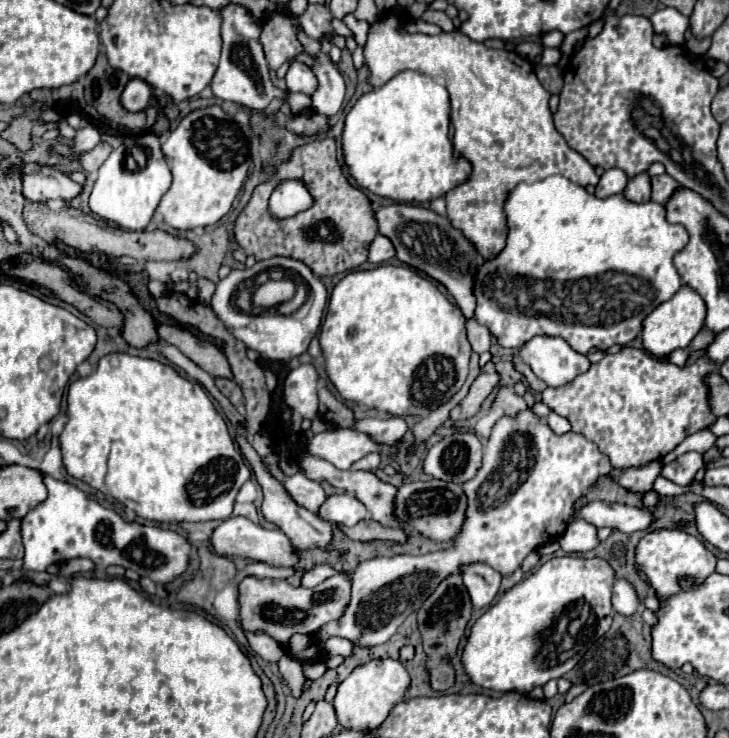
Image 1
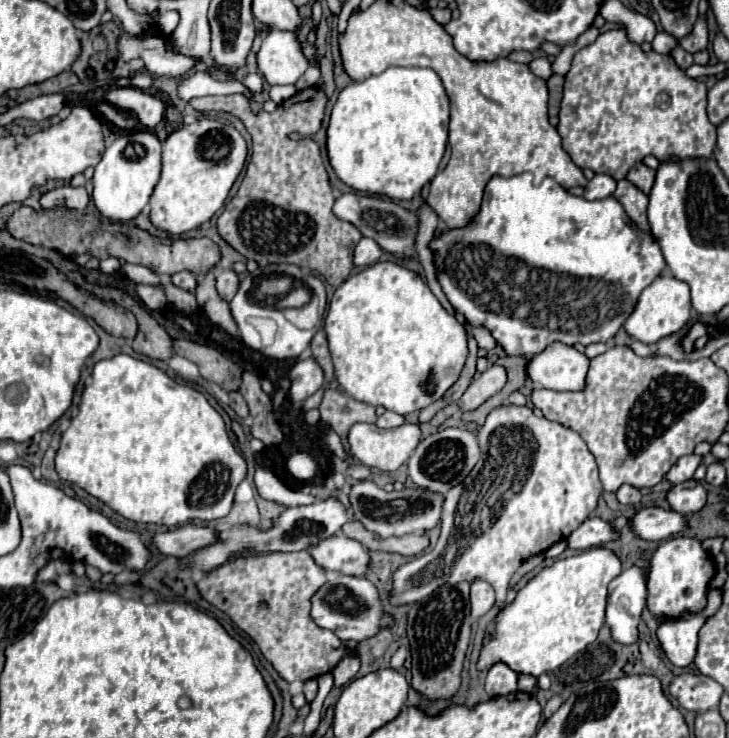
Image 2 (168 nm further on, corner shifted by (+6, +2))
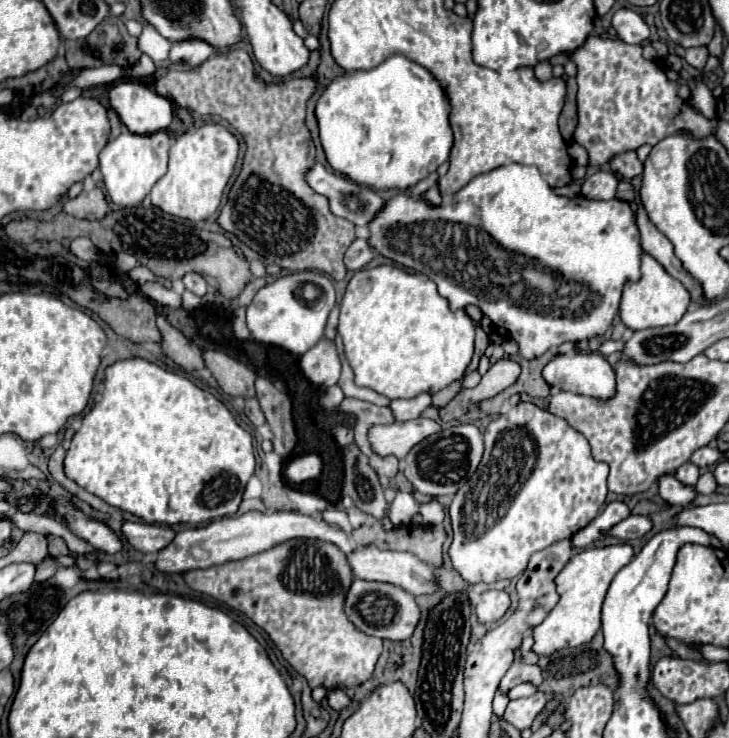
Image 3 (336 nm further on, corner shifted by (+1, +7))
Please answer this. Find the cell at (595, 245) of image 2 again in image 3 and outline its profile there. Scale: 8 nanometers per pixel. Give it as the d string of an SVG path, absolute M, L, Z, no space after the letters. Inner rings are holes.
M517 163L499 167L499 169L493 169L491 173L475 177L469 185L459 189L441 207L431 207L423 199L413 199L411 195L397 195L391 201L387 201L383 211L369 223L369 231L371 231L369 245L377 253L381 253L381 255L405 265L405 267L411 267L419 273L425 273L429 279L433 279L439 287L439 293L445 299L449 299L451 309L463 309L467 305L477 305L483 311L483 315L487 315L493 321L493 325L501 337L505 337L505 339L509 337L519 345L519 355L525 359L533 359L533 357L543 355L549 349L557 349L565 341L579 343L583 339L603 335L611 327L615 315L619 313L623 285L627 281L639 281L639 277L641 277L643 249L641 249L641 241L639 241L639 229L633 221L633 211L627 201L621 201L617 197L611 201L591 201L585 197L569 199L569 197L557 195L553 191L553 187L541 177L541 173L535 167L517 165Z

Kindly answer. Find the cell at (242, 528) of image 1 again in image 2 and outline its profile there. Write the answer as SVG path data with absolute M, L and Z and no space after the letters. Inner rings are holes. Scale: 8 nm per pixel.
M184 524L184 526L178 526L174 530L154 534L152 544L164 556L182 558L194 550L200 550L202 546L208 546L214 540L216 540L216 532L212 526Z

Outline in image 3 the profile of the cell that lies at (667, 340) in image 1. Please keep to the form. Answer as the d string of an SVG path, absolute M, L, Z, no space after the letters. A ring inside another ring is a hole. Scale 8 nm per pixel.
M643 255L641 263L641 279L637 283L627 283L623 289L623 299L621 299L621 319L623 323L633 329L649 329L649 327L665 327L665 325L675 325L679 317L687 311L691 305L691 293L683 287L681 281L671 277L663 265L659 265L651 255Z

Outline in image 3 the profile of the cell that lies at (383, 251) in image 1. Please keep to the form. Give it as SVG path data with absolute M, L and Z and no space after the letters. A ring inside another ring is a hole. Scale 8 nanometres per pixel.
M355 239L345 253L345 265L351 271L359 271L373 259L373 255L375 251L371 249L371 245L367 245L367 239Z

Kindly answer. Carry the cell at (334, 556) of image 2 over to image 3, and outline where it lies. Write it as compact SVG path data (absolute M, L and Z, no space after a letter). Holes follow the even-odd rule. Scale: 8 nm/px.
M365 545L365 547L357 547L347 555L347 561L351 565L351 571L357 579L367 579L367 581L385 581L385 583L393 583L397 587L403 587L405 591L413 593L413 595L423 595L423 593L431 593L435 591L435 583L433 583L433 569L423 563L421 559L417 559L413 553L399 553L399 551L385 551L385 549L377 549L375 545Z

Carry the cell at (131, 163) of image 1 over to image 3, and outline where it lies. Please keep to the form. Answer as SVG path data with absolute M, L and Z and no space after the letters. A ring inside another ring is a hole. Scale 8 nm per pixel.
M123 131L117 139L111 139L99 155L103 183L111 201L119 207L141 205L141 201L149 195L151 187L167 171L167 151L169 151L169 135L165 131L157 131L151 135L137 135L131 131Z

